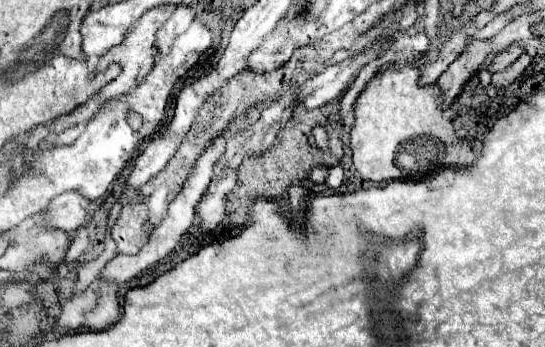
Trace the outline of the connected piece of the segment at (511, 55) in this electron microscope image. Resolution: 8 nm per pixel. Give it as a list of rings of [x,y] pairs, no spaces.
[[[513,43],[511,47],[507,47],[503,53],[499,53],[499,55],[493,59],[493,63],[489,65],[489,71],[491,71],[491,73],[495,73],[495,71],[505,69],[505,67],[507,67],[507,65],[511,65],[513,61],[517,61],[525,51],[527,51],[525,47],[521,47],[521,45],[517,45],[517,43]]]

